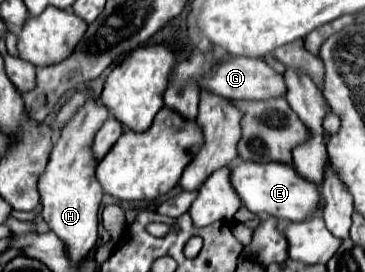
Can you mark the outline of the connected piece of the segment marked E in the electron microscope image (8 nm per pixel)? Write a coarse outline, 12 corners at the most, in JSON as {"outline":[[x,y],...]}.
{"outline":[[242,161],[230,183],[260,215],[304,221],[320,191],[292,165]]}

